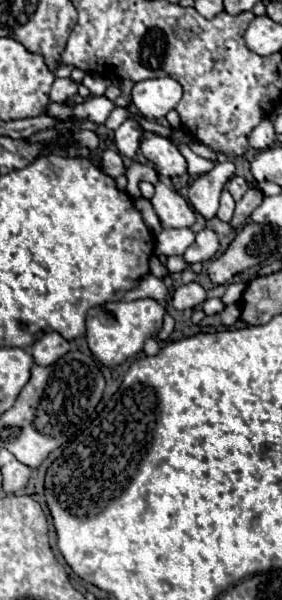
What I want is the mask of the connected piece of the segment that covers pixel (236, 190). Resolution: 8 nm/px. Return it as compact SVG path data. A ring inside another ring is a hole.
M233 176L229 182L227 182L227 190L231 192L231 196L233 196L233 200L235 202L239 202L243 196L245 196L245 192L249 190L249 184L245 182L245 178L239 178L239 176Z

